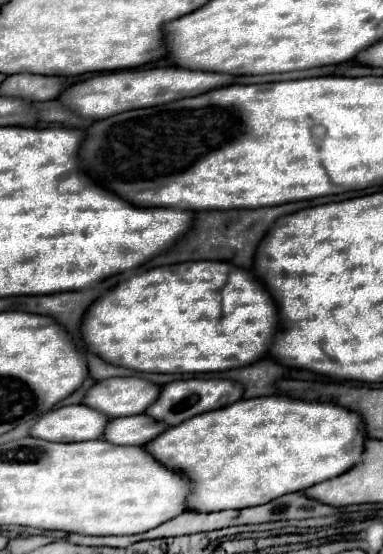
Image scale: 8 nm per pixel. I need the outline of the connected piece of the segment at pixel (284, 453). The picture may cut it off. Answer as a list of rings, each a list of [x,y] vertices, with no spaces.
[[[272,395],[272,397],[256,397],[256,399],[240,399],[224,409],[216,409],[216,411],[208,411],[200,417],[192,417],[188,421],[184,421],[180,427],[168,427],[160,437],[156,437],[156,441],[148,441],[148,445],[144,445],[144,449],[158,461],[162,463],[164,467],[172,469],[172,471],[180,471],[182,475],[188,477],[188,481],[192,483],[192,489],[190,489],[190,495],[188,495],[188,511],[194,511],[194,513],[214,513],[214,511],[224,511],[224,509],[244,509],[244,507],[254,507],[254,505],[262,505],[262,503],[268,503],[276,497],[282,497],[286,493],[296,493],[296,491],[304,491],[320,481],[328,481],[332,477],[338,477],[340,473],[346,473],[362,455],[364,451],[364,433],[360,431],[362,427],[362,421],[360,421],[360,415],[358,413],[352,413],[352,411],[346,411],[346,409],[340,409],[340,405],[334,405],[334,403],[308,403],[308,401],[296,401],[296,399],[290,399],[290,397],[278,397],[278,395]]]

